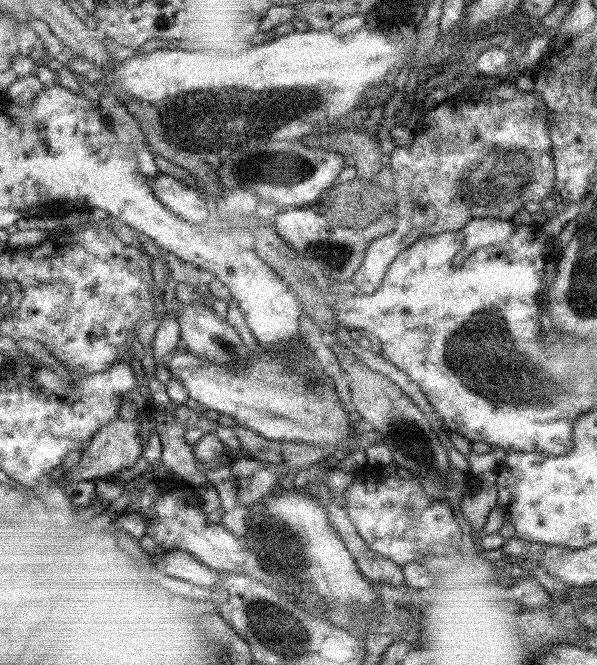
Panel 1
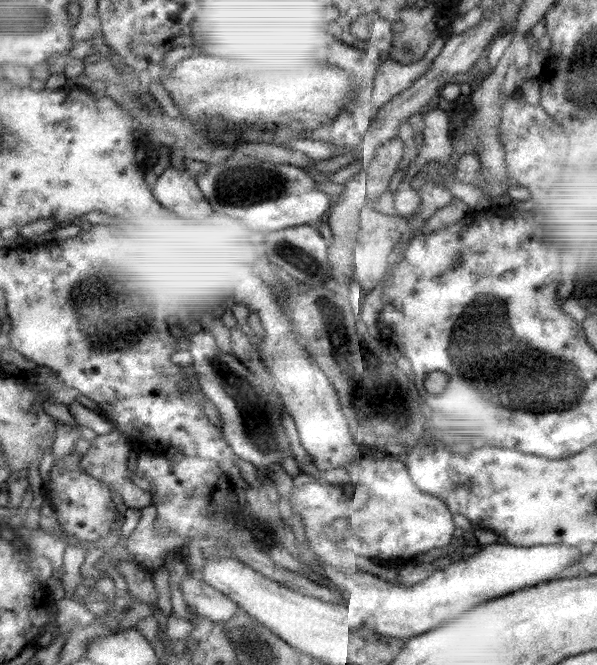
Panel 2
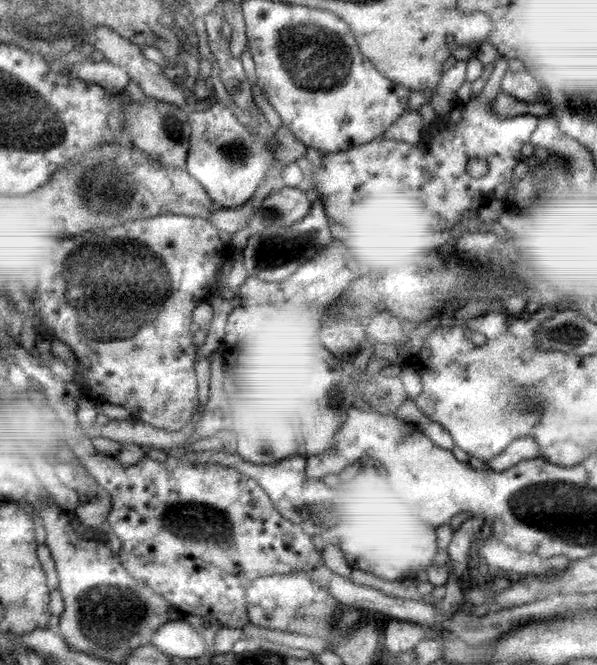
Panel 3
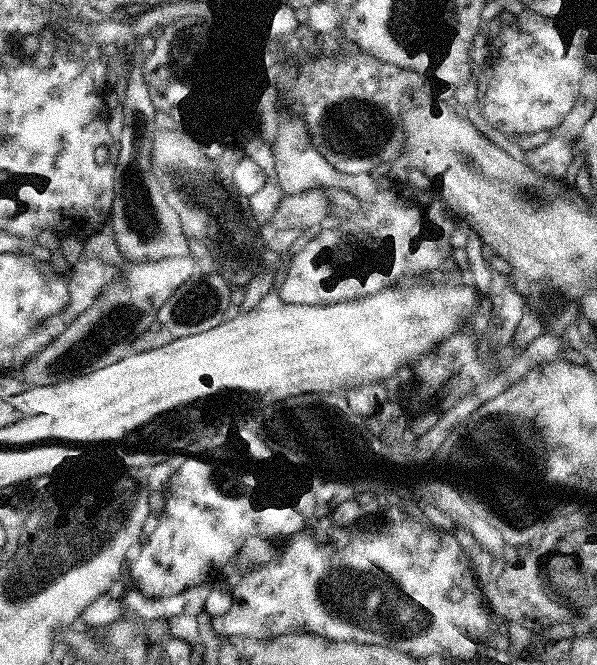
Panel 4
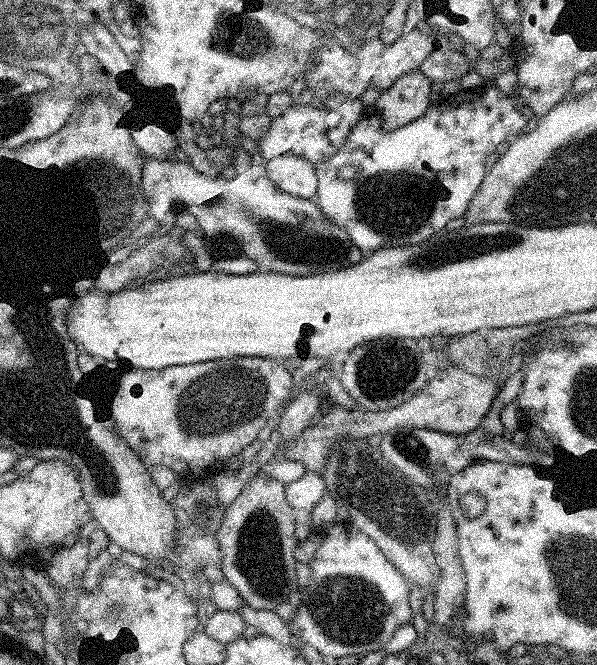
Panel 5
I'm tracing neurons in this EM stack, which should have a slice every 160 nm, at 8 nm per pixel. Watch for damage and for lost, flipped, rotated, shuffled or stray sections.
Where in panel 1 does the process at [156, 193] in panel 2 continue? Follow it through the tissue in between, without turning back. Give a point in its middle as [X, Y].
[174, 194]

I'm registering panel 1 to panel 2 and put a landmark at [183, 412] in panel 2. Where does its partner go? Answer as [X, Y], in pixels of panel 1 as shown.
[188, 399]

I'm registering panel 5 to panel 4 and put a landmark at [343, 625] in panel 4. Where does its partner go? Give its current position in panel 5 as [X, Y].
[311, 37]

